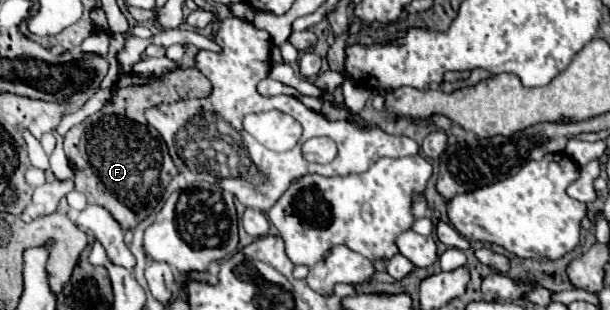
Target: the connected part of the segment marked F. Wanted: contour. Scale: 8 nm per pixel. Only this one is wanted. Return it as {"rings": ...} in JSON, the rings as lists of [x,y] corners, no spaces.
{"rings":[[[176,68],[152,80],[116,82],[114,102],[90,118],[90,128],[72,128],[64,136],[64,152],[74,168],[74,190],[82,192],[90,204],[106,208],[124,230],[134,230],[154,212],[172,174],[178,174],[164,140],[144,118],[144,110],[160,102],[206,98],[210,92],[212,84],[196,68]]]}

